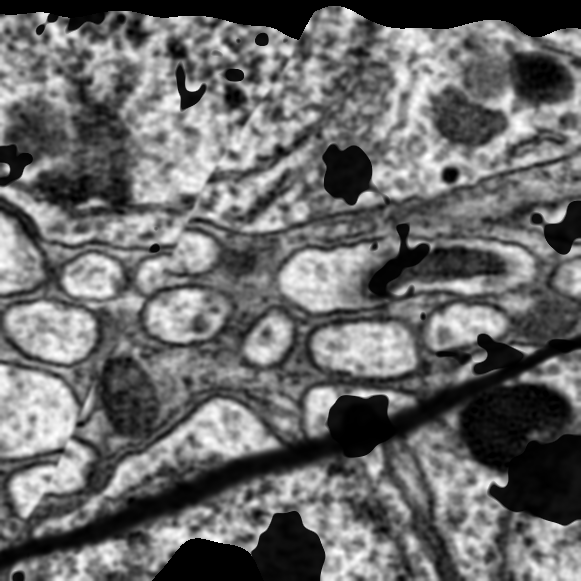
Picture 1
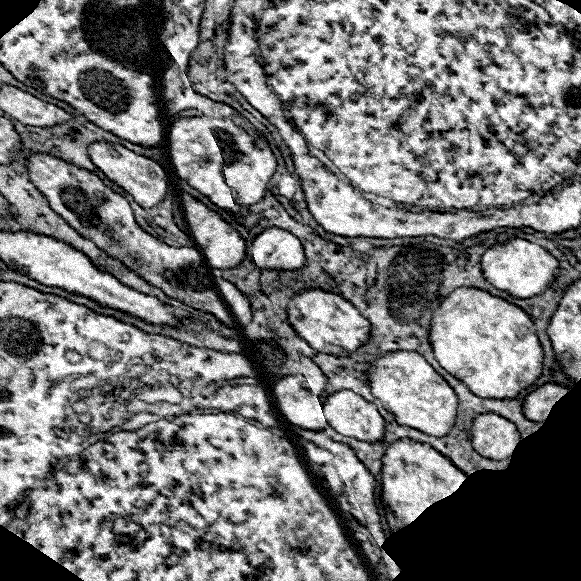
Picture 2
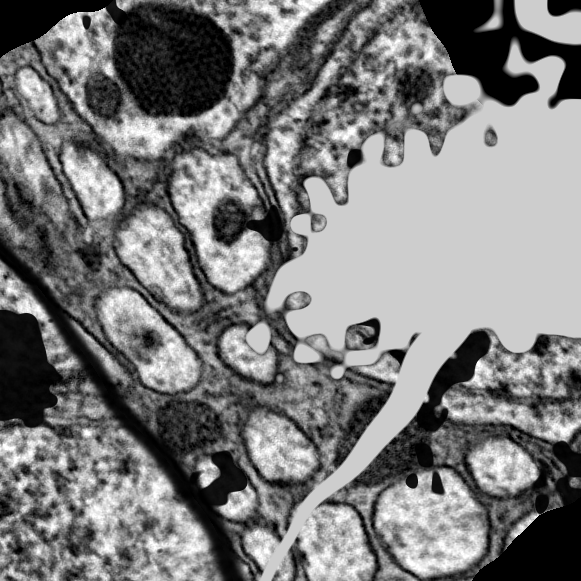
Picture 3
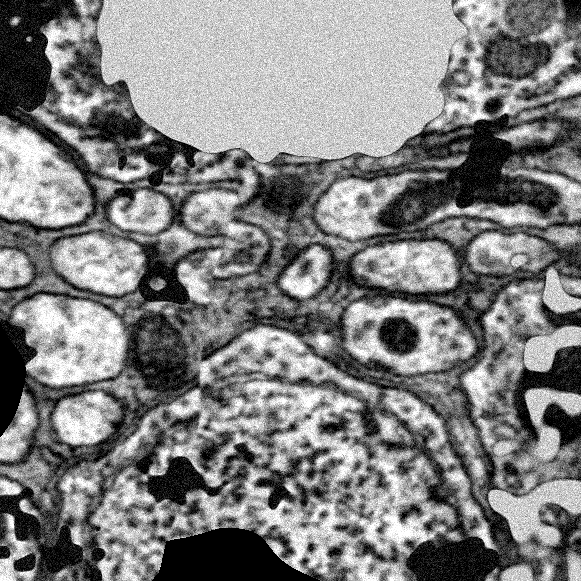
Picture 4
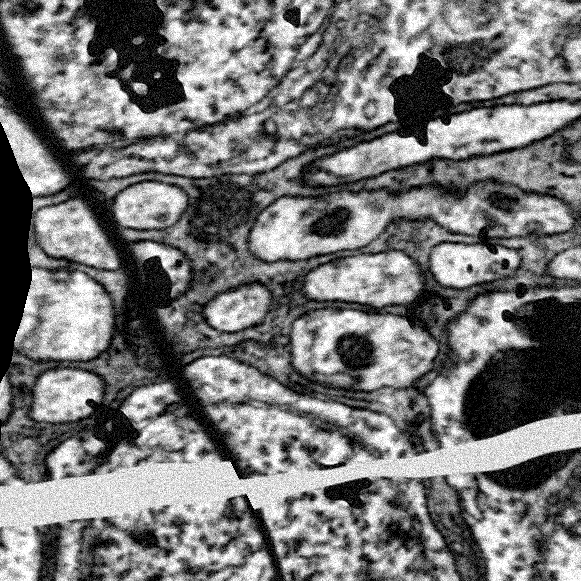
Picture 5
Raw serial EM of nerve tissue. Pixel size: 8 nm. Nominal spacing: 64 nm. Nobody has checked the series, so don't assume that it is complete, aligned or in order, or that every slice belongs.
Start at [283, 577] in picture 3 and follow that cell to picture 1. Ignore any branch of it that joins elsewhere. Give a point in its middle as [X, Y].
[94, 275]

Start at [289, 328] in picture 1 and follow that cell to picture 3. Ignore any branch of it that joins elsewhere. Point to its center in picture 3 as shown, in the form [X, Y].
[245, 351]

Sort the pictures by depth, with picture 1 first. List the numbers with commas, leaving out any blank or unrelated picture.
1, 4, 2, 5, 3

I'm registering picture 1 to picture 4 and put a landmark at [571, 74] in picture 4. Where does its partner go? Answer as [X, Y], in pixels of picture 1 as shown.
[528, 144]

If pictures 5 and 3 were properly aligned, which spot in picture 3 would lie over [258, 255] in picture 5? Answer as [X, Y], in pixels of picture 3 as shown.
[196, 368]

